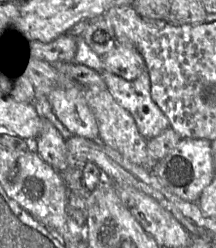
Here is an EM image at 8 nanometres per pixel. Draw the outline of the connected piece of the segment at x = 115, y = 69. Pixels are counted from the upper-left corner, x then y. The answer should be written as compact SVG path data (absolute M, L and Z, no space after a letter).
M117 42L115 47L102 57L105 71L109 71L125 80L138 78L146 69L142 55L130 44Z

